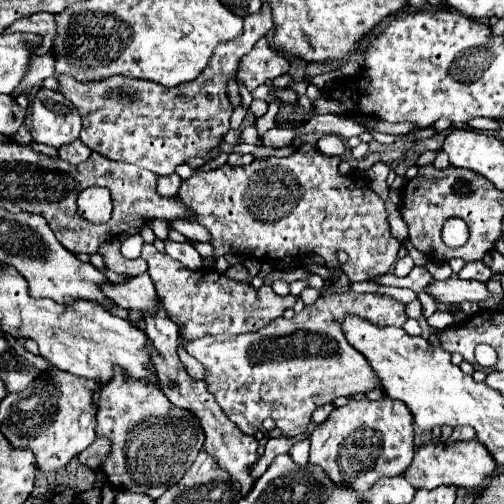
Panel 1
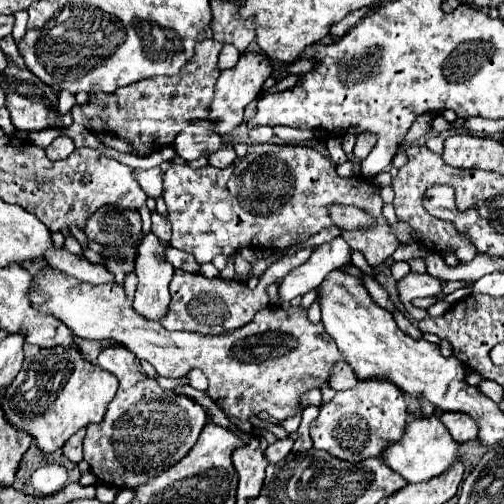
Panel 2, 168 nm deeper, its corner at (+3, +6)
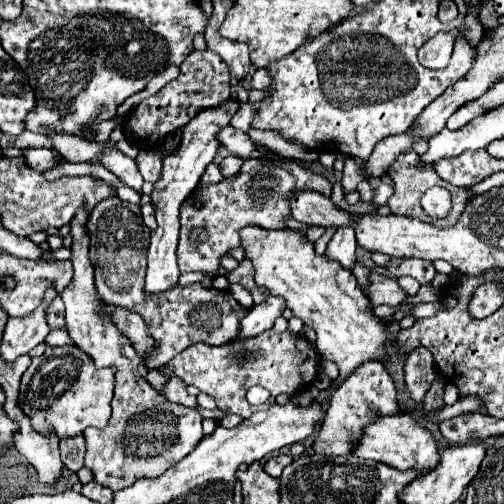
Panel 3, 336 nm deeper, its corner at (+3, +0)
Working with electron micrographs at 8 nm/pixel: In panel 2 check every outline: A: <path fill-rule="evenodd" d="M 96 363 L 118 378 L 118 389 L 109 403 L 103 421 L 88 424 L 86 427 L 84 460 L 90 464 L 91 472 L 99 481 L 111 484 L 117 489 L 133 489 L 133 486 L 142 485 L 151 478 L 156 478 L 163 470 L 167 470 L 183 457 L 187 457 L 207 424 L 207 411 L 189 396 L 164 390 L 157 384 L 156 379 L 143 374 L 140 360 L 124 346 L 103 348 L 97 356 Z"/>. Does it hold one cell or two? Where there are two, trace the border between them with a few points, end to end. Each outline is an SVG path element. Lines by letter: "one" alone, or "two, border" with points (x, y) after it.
A: one

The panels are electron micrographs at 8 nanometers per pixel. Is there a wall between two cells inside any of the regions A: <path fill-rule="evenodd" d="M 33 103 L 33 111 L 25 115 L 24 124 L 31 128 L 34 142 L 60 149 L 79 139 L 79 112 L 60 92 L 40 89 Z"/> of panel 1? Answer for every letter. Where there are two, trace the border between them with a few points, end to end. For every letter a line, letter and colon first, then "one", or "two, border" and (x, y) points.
A: one

